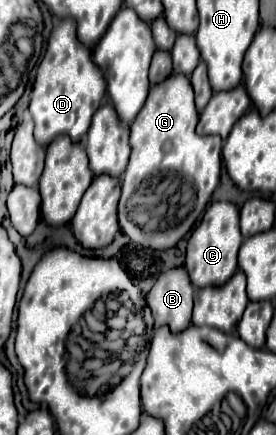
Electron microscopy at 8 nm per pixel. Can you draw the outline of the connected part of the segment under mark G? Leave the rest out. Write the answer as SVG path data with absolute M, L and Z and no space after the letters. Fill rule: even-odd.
M171 75L159 85L153 85L149 97L131 123L131 159L121 177L123 193L121 193L121 219L119 225L123 233L127 233L135 243L151 249L171 249L175 247L201 219L207 203L215 187L219 185L221 175L221 149L223 141L217 135L197 135L195 127L199 121L199 113L193 103L193 87L185 75Z

